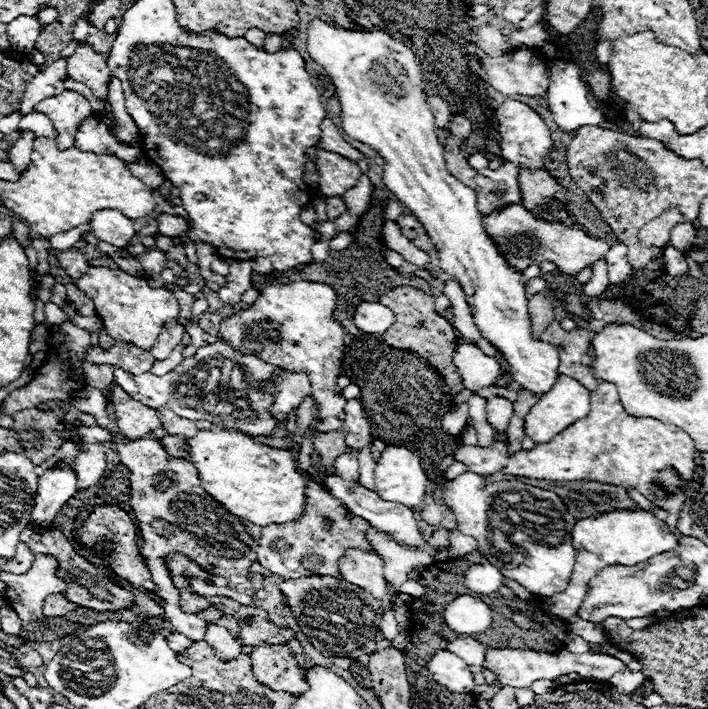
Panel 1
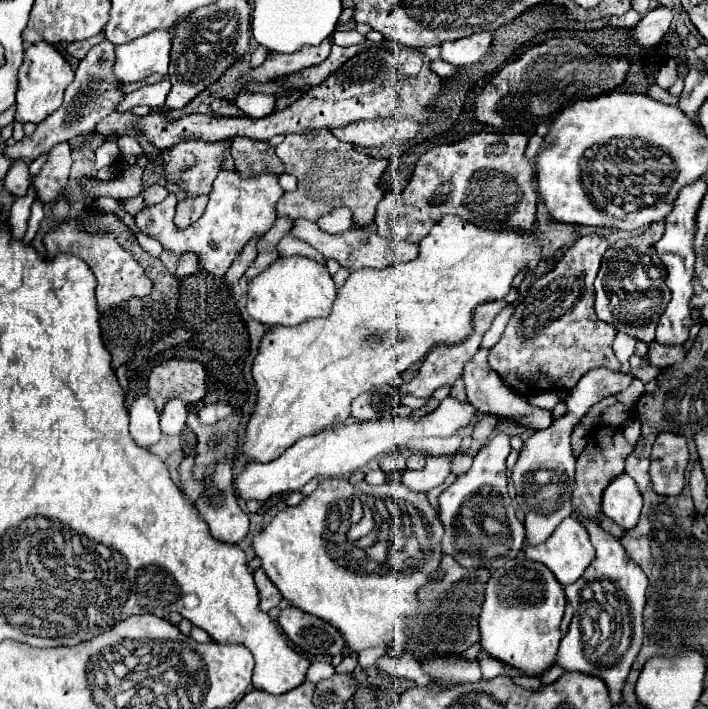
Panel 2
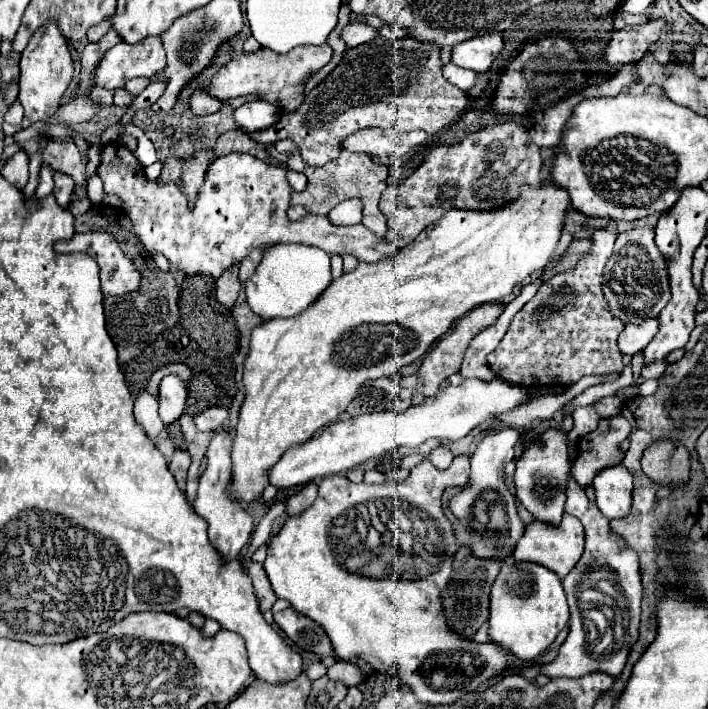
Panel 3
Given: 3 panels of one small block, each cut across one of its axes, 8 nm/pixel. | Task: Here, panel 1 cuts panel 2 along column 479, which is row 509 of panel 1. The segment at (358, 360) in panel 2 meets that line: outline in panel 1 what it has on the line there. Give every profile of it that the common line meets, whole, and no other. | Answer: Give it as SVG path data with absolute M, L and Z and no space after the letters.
M200 430L198 436L188 440L190 446L190 460L194 460L202 488L216 498L216 502L222 502L228 512L234 516L248 520L256 526L268 526L268 524L284 524L284 522L296 522L306 508L306 480L302 472L296 466L296 460L290 450L286 448L272 448L266 444L258 444L254 438L234 432L234 430Z

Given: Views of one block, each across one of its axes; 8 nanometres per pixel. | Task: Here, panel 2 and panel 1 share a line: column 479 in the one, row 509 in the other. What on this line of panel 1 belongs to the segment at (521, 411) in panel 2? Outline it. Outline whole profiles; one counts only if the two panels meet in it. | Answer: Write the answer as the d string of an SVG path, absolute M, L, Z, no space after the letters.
M326 476L326 488L338 498L342 500L354 514L362 516L364 520L368 520L376 530L380 532L386 532L390 534L398 544L406 544L406 546L414 546L414 548L420 548L424 546L424 538L418 530L418 524L416 524L416 518L414 518L414 512L408 510L406 506L396 506L394 502L384 502L376 492L360 486L358 482L348 482L340 476Z

